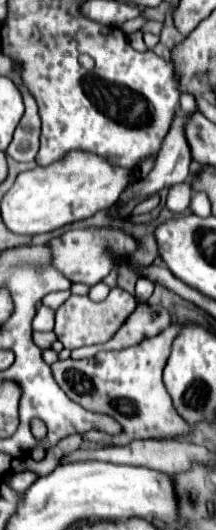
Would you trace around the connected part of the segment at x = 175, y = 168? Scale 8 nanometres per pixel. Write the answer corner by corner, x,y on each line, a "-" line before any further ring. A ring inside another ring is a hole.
182,94
182,96
180,96
180,108
176,110
172,128
170,128
168,136
164,138
162,148
160,148
160,152
158,152
158,156
156,156
156,166
154,166
154,170
152,170
146,178
142,178
140,182
134,182
130,188
126,188
126,190
122,192
118,204
110,208
108,216
112,216
112,218
118,216
118,206
120,206
120,204
126,204
126,202
130,202
130,200
142,200
142,198
148,198
148,196
160,192
162,188
168,188
168,186
186,182
186,178
188,178
188,174
190,174
190,172
188,172
188,166
190,166
190,162
192,162
192,156
190,156
190,146
188,146
188,142
186,142
186,138
184,138
184,122
186,122
186,118
188,118
192,112
196,112
196,110
198,110
198,108
196,108
196,104
194,104
194,98
192,98
190,94

